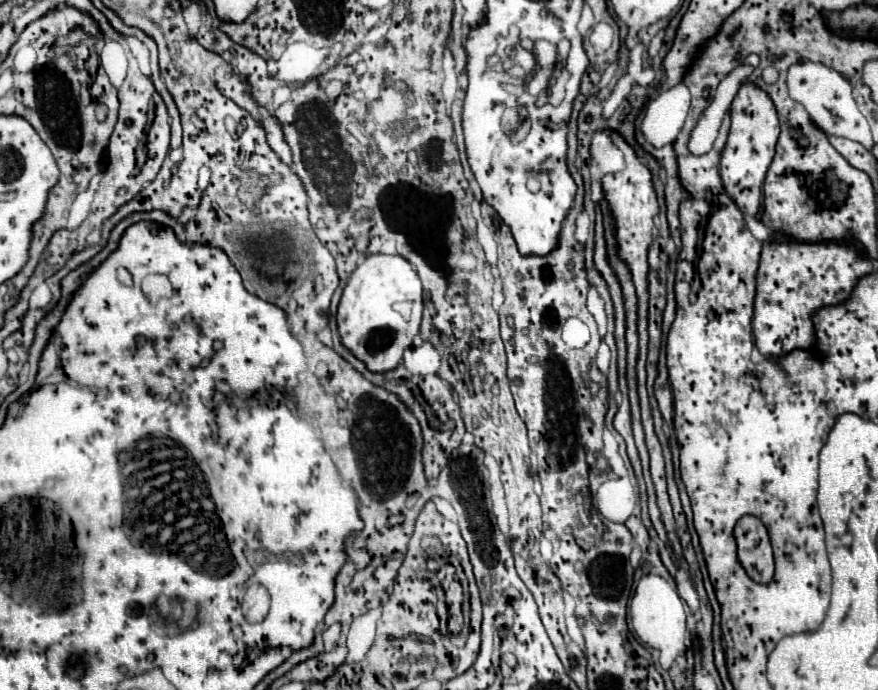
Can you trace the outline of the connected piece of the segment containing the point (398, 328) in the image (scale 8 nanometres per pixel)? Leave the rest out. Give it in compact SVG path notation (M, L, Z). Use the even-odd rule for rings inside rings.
M372 254L358 266L338 304L338 332L342 344L366 362L372 372L386 372L400 364L402 354L412 346L422 320L422 282L410 262L400 256Z

